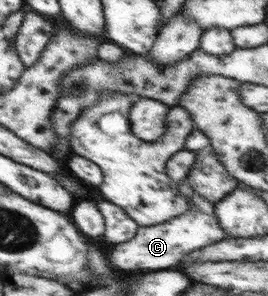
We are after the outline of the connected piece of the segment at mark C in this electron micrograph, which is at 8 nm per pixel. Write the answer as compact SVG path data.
M193 195L189 198L191 205L183 214L170 219L160 225L150 225L150 227L140 227L132 240L125 241L122 245L114 245L110 251L108 261L116 267L116 271L138 271L138 269L168 269L174 263L188 257L188 253L202 249L204 245L212 245L228 238L228 234L220 228L218 218L215 214L215 204L208 201L201 195Z

